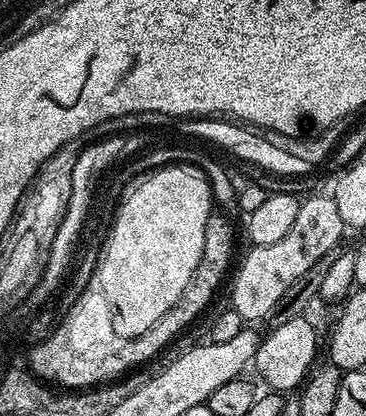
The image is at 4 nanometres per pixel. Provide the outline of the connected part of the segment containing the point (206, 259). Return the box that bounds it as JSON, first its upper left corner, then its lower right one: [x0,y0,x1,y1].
[125,214,235,363]

